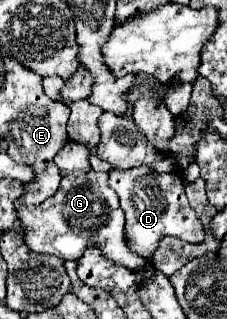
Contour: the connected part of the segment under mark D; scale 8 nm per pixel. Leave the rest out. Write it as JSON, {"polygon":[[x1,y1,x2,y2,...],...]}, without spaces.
{"polygon":[[147,165,127,171,113,169,109,173,109,185,119,195,121,207,125,211,125,237,133,253,141,257,151,257,159,241,167,235,174,235,188,243,203,243,205,229,199,223,197,213,191,209,185,197,183,179,177,173,157,173]]}

